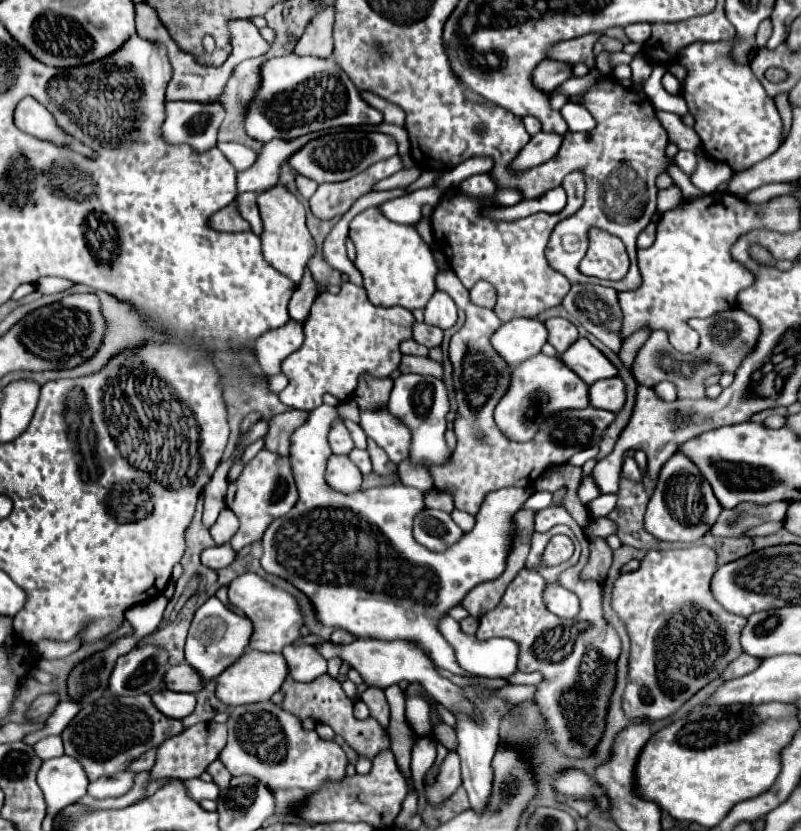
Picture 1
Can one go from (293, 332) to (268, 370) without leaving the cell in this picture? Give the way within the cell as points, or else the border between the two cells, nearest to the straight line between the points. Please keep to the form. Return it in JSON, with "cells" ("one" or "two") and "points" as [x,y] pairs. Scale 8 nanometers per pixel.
{"cells":"one","points":[[281,343],[276,354]]}

